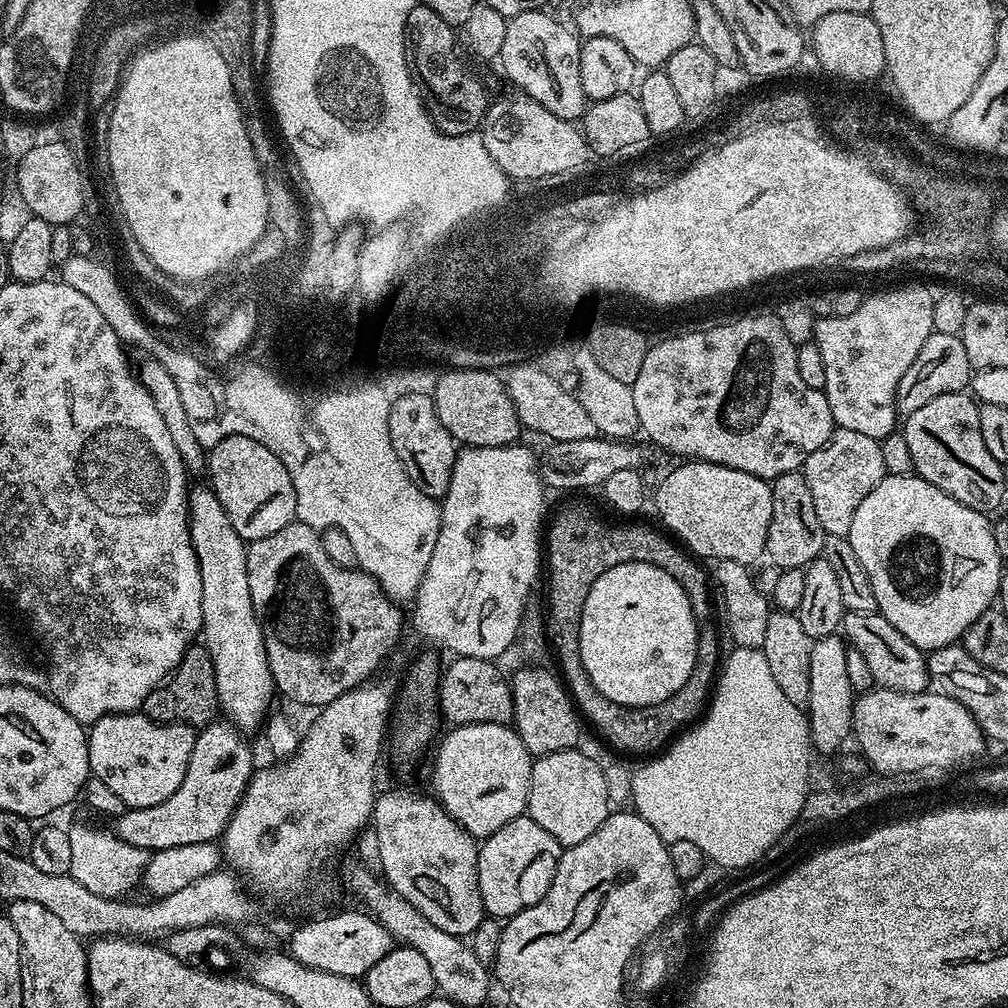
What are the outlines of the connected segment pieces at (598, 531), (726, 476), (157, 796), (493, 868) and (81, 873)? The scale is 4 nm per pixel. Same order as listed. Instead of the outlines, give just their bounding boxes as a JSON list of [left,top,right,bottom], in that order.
[[584,506,714,621],[656,459,771,565],[87,711,197,809],[478,814,562,921],[67,822,151,899]]

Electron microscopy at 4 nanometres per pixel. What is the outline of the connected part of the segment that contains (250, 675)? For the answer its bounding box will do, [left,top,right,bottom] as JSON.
[188,487,274,734]

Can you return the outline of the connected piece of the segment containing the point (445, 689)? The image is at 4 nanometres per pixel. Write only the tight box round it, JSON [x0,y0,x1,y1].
[438,655,514,725]

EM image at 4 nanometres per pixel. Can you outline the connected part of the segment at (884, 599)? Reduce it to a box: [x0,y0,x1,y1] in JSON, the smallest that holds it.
[848,476,1001,650]

